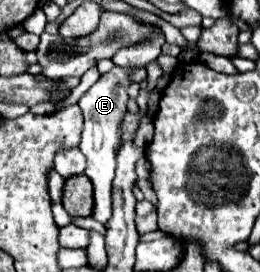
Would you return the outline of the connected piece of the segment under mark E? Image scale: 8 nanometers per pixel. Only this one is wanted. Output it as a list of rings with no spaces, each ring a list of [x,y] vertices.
[[[114,66],[110,72],[100,74],[100,80],[88,92],[84,92],[84,96],[78,102],[78,106],[84,112],[84,128],[82,128],[82,138],[80,138],[78,148],[88,160],[84,174],[90,178],[94,186],[92,218],[104,226],[112,216],[110,194],[112,194],[112,180],[116,172],[116,154],[118,154],[118,148],[122,146],[122,120],[128,112],[126,102],[128,102],[128,88],[132,84],[130,80],[132,72],[134,72],[132,68]]]

